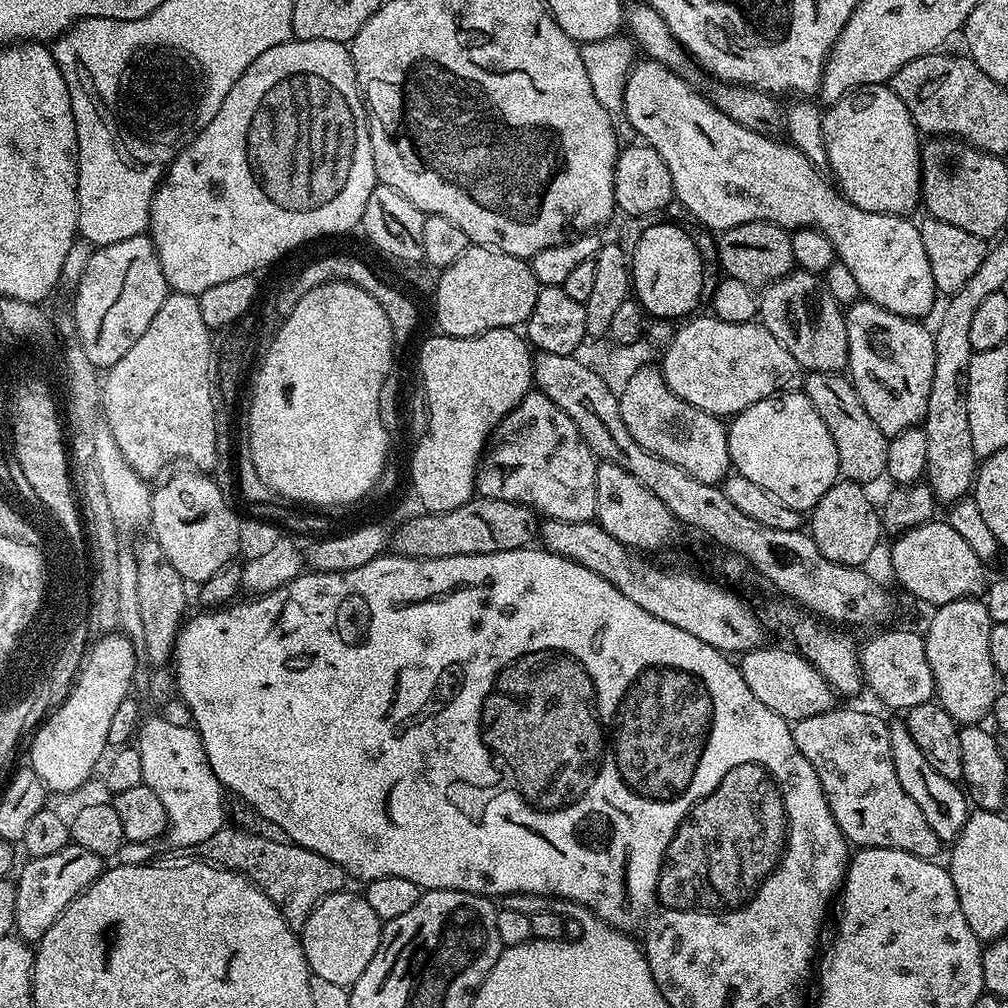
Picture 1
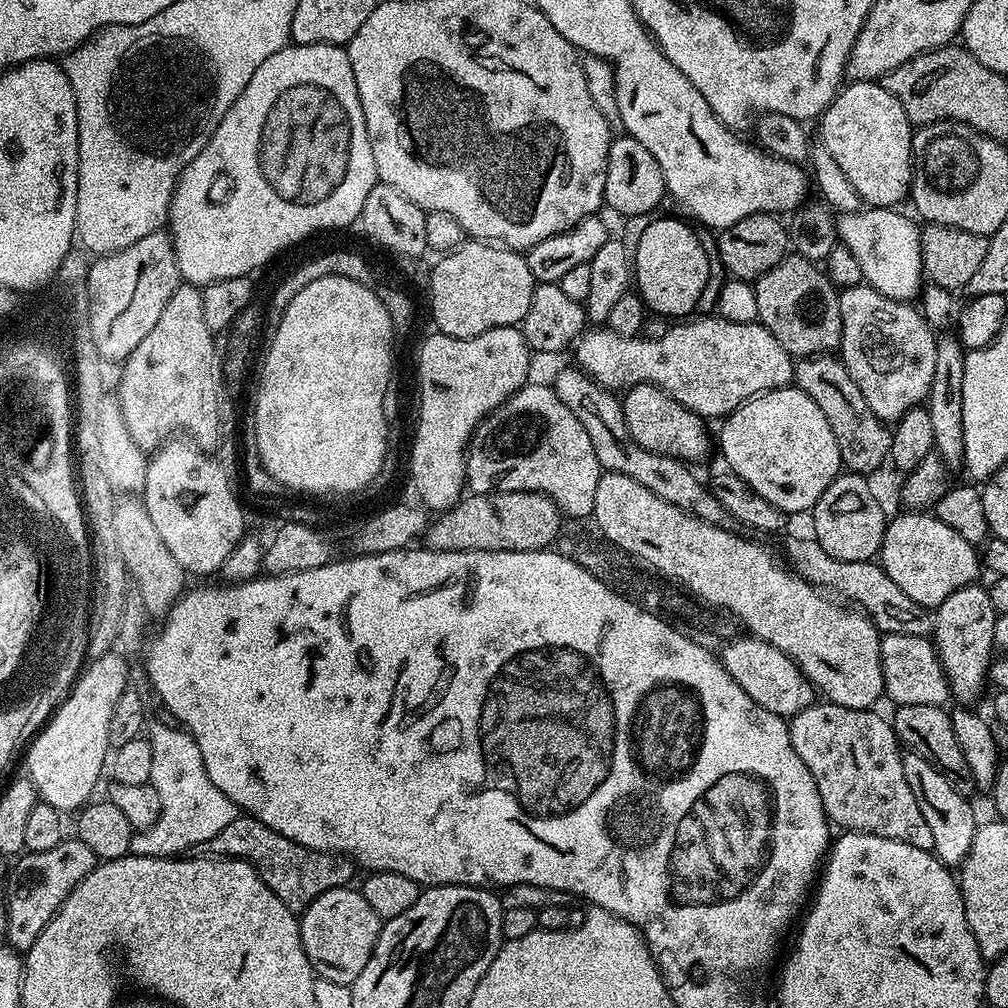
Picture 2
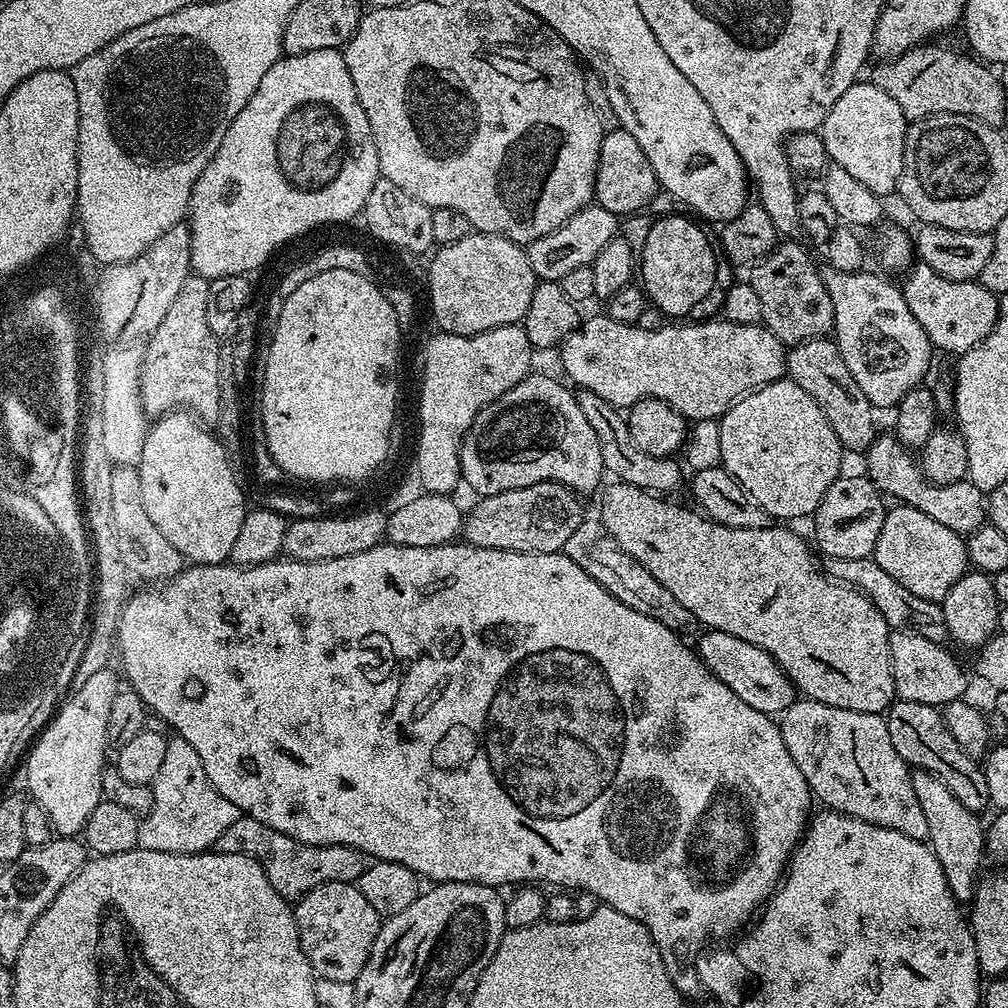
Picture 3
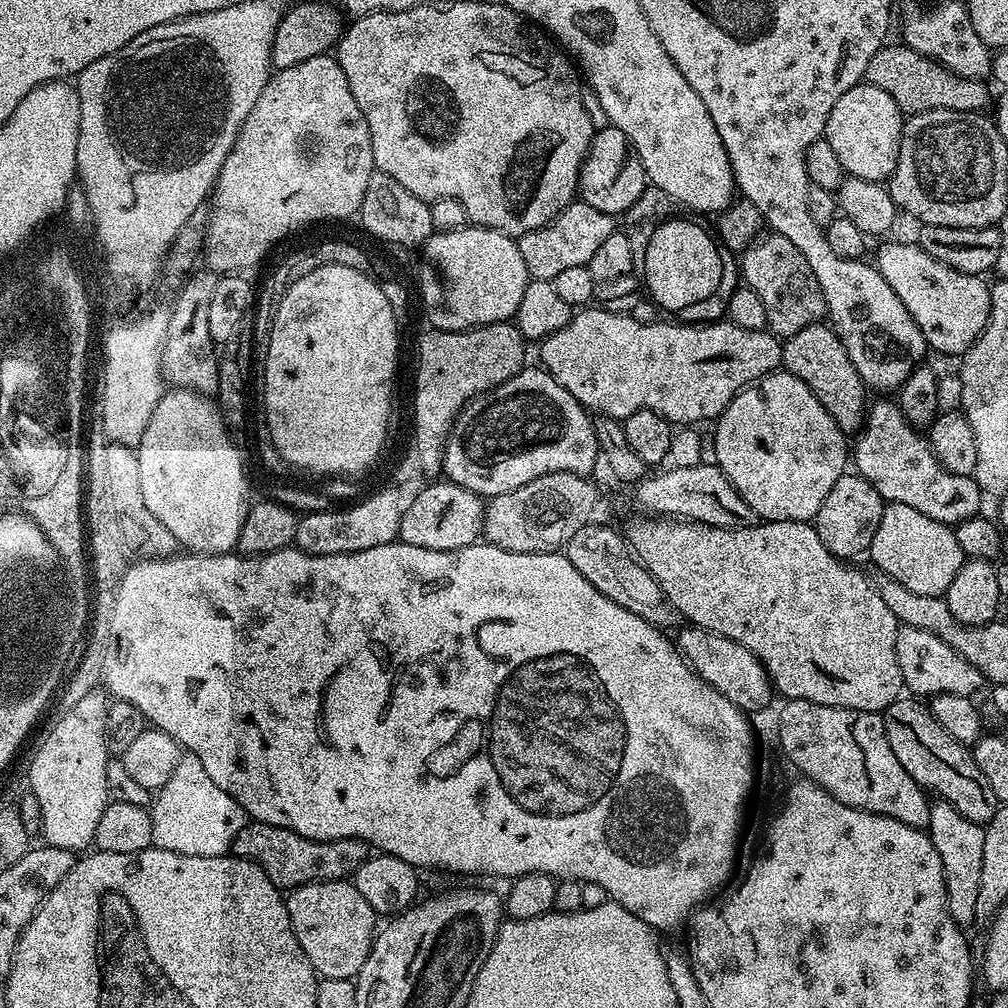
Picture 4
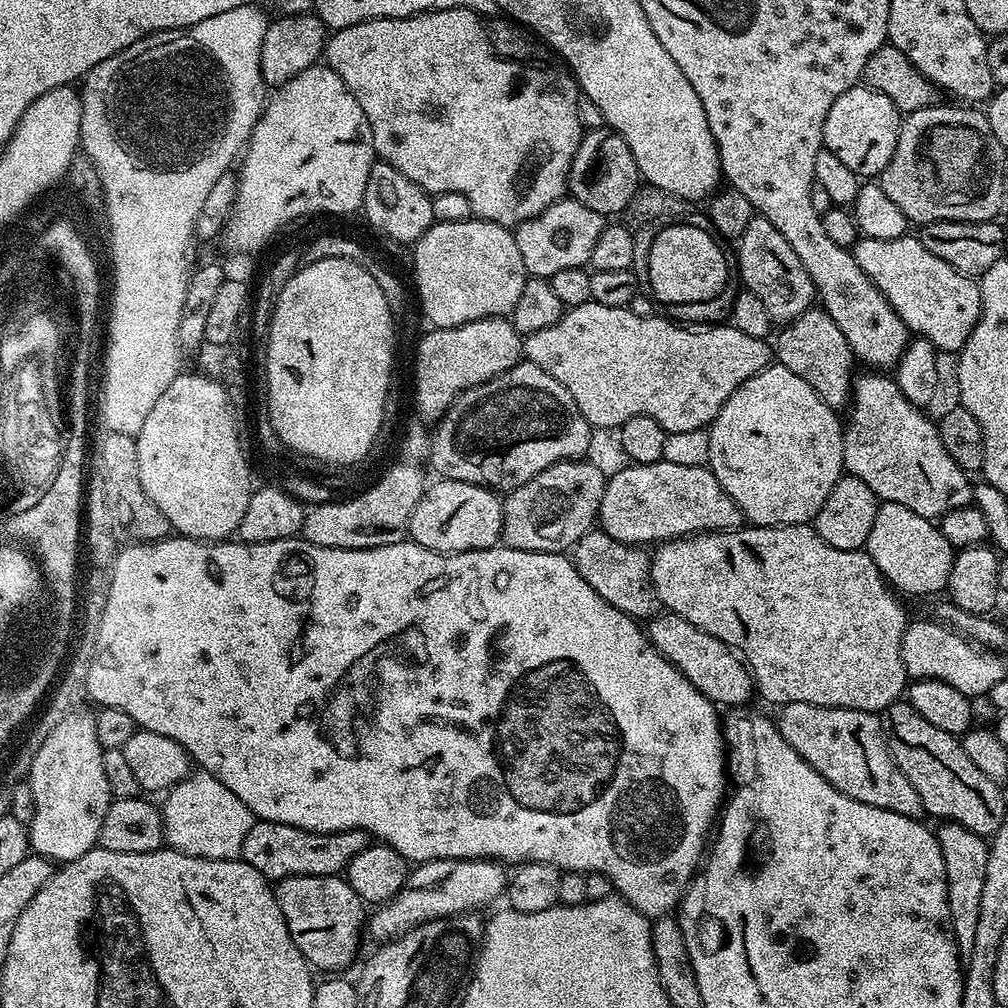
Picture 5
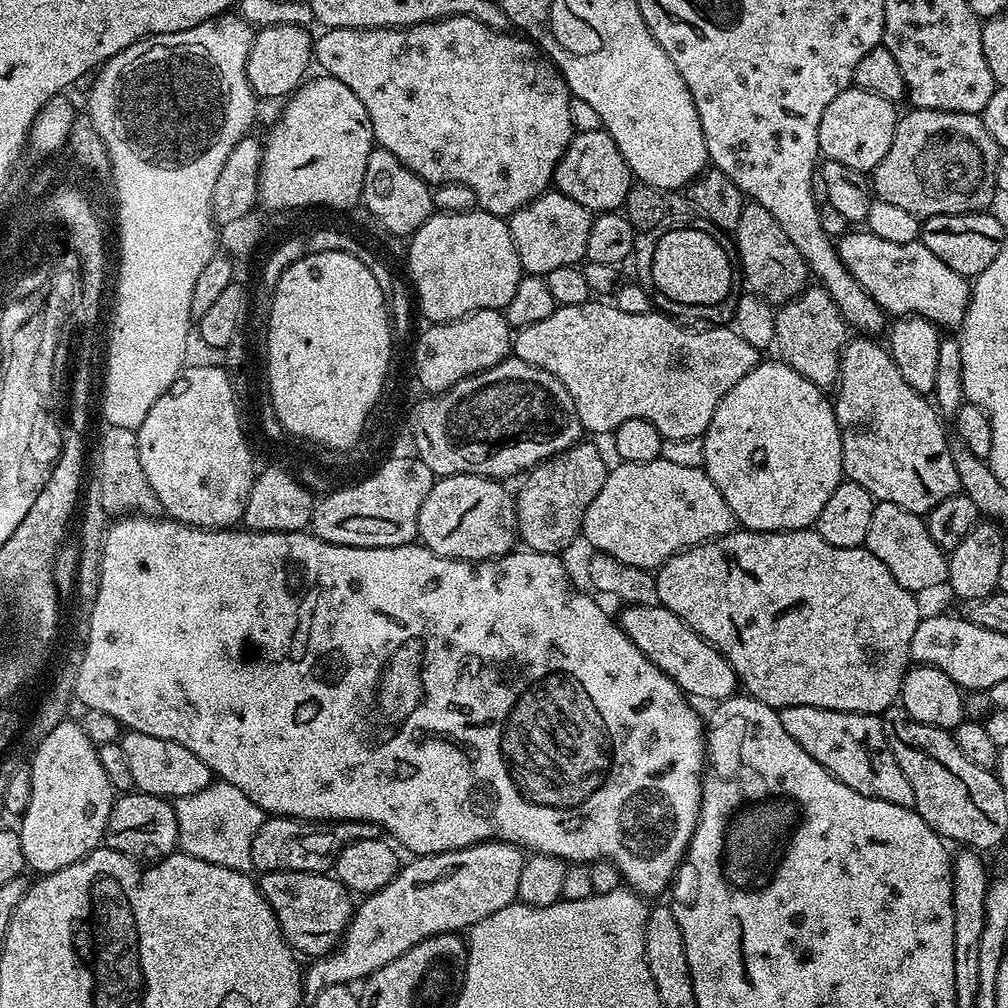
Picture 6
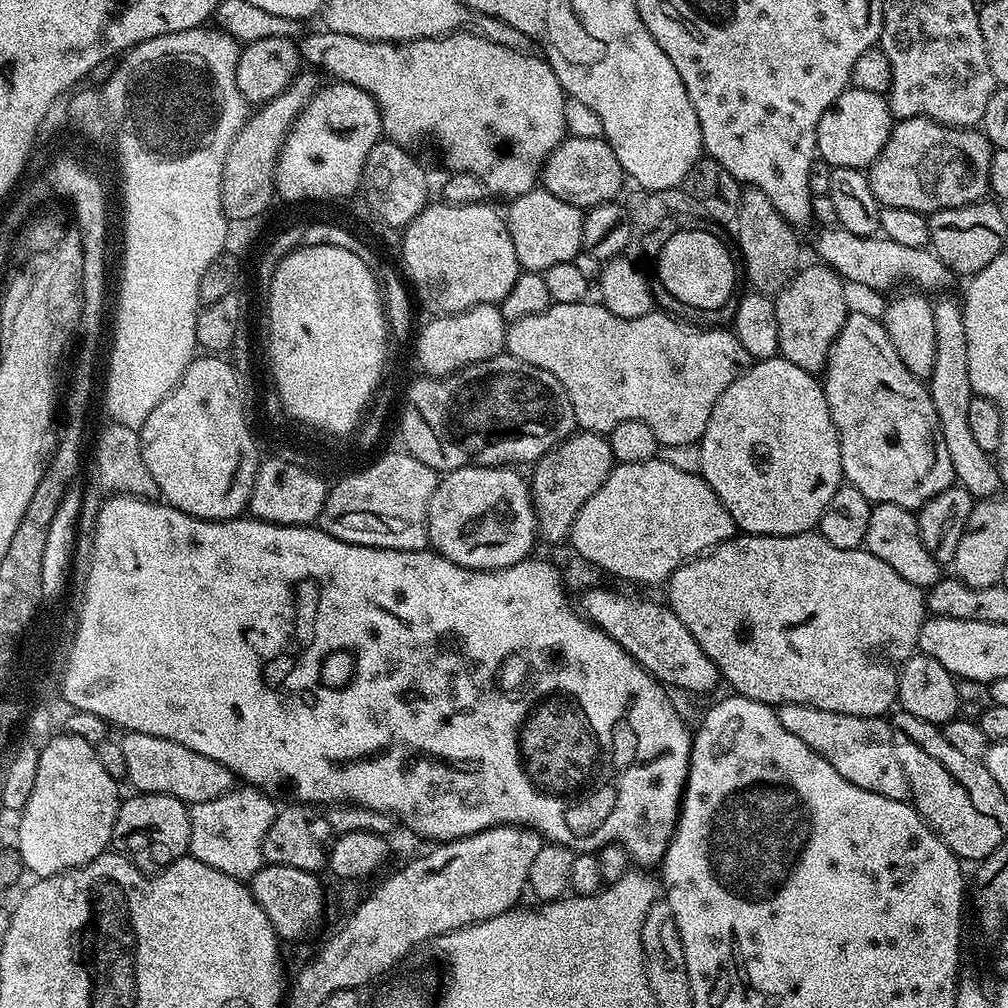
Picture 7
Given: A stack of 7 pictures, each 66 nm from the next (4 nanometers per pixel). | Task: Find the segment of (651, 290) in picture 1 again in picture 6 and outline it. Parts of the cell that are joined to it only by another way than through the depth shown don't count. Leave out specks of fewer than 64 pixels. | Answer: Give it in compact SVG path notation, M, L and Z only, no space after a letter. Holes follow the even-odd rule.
M672 228L669 230L661 231L660 235L655 237L654 243L656 244L652 248L652 284L665 296L668 300L673 300L676 304L689 304L692 308L704 308L707 304L720 304L728 296L728 291L732 288L732 268L734 272L734 264L728 261L728 252L711 236L711 231L703 232L700 228Z

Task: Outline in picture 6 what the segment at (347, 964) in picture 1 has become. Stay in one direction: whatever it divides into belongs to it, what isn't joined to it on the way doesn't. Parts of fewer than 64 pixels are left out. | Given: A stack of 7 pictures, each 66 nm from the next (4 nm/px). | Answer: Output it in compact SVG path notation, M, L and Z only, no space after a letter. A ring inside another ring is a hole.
M266 872L259 877L258 883L260 893L276 912L282 934L301 957L325 956L340 943L352 920L354 896L335 875L323 872Z

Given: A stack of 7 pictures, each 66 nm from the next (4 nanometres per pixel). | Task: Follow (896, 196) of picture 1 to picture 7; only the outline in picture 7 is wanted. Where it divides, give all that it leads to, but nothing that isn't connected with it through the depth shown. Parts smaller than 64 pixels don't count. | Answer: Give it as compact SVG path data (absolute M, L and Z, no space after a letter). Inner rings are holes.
M849 86L818 122L816 151L819 159L833 168L867 169L878 158L882 146L886 146L893 123L892 111L888 109L887 99L881 93Z

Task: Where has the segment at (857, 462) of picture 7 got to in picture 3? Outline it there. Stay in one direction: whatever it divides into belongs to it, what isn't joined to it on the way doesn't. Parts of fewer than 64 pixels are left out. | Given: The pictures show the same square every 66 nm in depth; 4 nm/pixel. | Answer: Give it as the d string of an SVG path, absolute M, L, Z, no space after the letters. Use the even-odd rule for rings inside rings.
M877 435L875 442L868 448L866 459L868 479L885 497L893 496L893 501L922 510L922 514L930 514L934 522L942 522L942 526L961 534L978 530L986 523L986 496L978 490L978 486L974 486L969 479L953 484L932 484L924 477L924 471L914 459L913 453L906 450L895 435Z

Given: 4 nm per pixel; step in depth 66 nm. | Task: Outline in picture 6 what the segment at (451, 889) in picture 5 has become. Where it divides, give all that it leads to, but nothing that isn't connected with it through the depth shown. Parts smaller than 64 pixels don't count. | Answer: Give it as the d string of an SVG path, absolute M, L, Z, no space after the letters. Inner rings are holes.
M485 840L482 844L475 844L469 848L459 848L449 852L435 852L432 856L416 856L412 861L401 867L399 874L382 890L367 893L364 900L355 905L352 920L340 943L325 956L317 956L307 965L302 976L302 987L305 997L311 998L326 986L339 984L355 985L373 976L382 966L394 962L406 950L418 946L431 936L443 932L463 933L472 925L482 922L482 918L490 918L494 910L502 910L502 906L510 906L516 900L518 892L518 877L522 874L526 856L517 845L506 844L502 840Z

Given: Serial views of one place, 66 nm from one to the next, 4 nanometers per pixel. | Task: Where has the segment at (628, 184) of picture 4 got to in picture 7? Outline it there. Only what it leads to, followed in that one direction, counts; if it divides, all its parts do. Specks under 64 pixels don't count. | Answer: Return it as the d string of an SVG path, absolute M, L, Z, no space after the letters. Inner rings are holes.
M568 136L546 158L544 167L540 169L539 183L547 192L554 194L554 198L562 198L562 202L570 202L570 206L587 210L615 201L620 187L626 184L626 177L618 162L618 154L614 154L607 140L599 136Z

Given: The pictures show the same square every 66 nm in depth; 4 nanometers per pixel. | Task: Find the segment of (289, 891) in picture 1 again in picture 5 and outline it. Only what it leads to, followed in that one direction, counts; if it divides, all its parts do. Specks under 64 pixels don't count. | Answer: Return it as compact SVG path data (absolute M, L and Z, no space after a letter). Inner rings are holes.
M256 820L250 834L246 834L246 842L242 842L240 856L270 882L291 876L338 876L347 869L354 854L360 854L372 843L372 833L357 828L347 828L345 832L311 832L298 826Z

